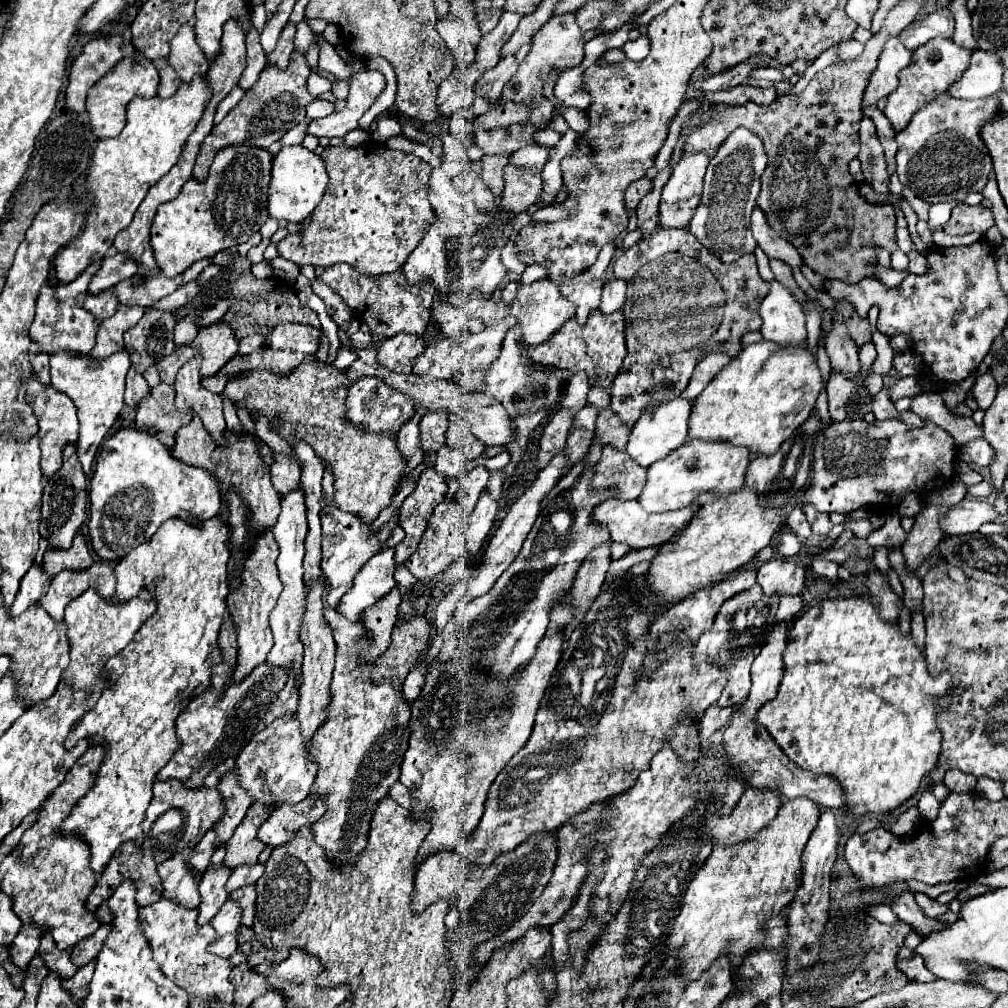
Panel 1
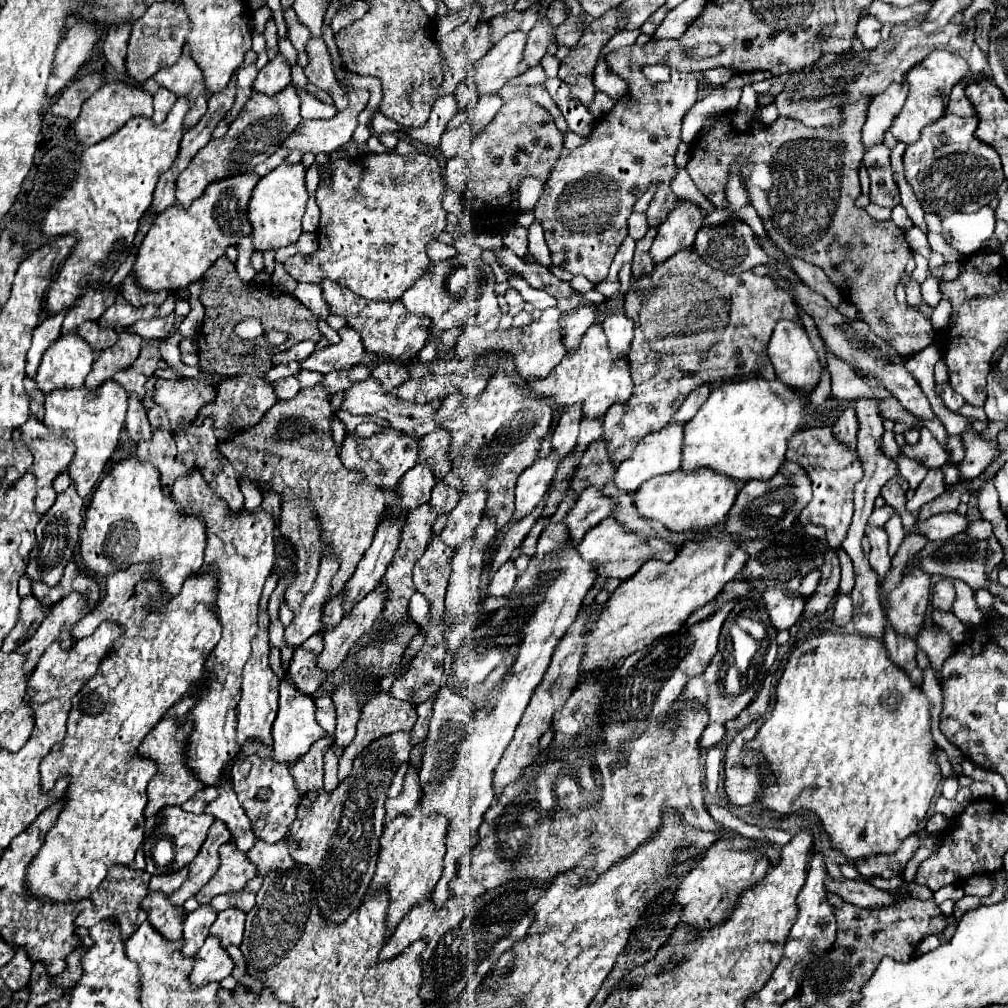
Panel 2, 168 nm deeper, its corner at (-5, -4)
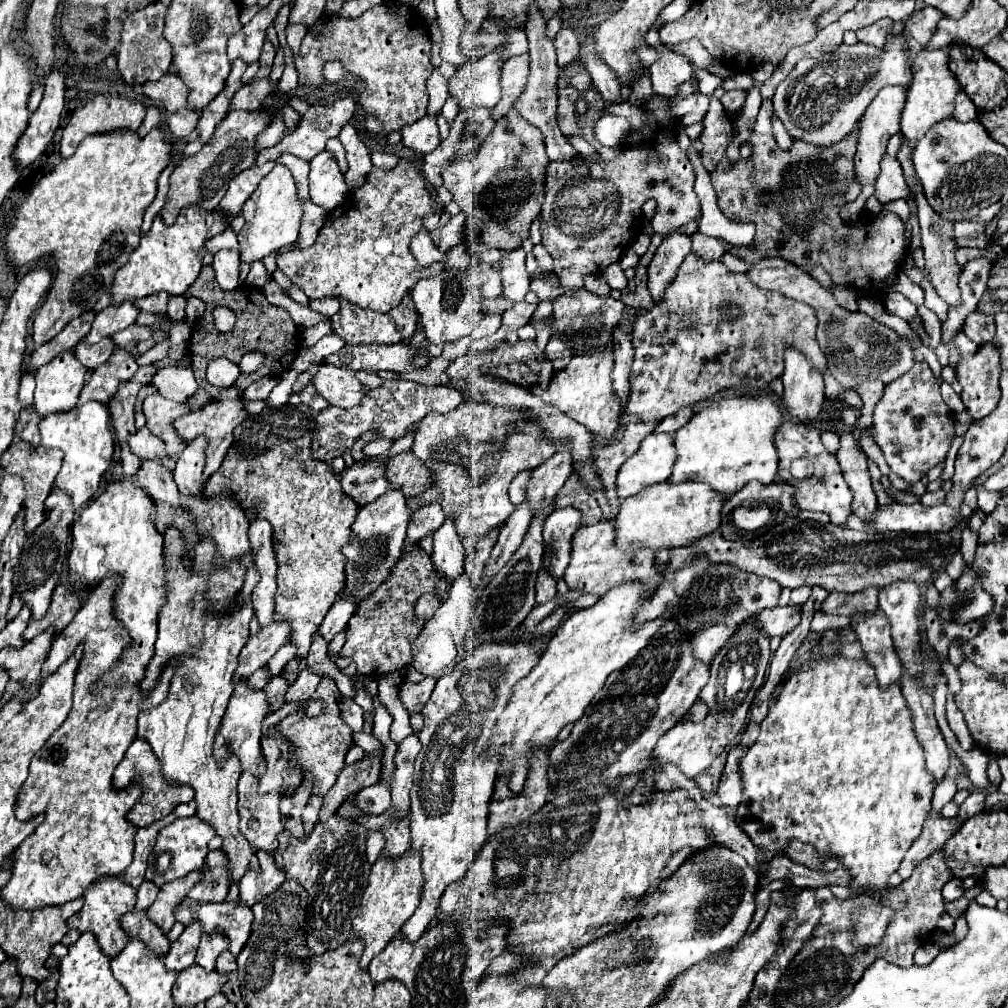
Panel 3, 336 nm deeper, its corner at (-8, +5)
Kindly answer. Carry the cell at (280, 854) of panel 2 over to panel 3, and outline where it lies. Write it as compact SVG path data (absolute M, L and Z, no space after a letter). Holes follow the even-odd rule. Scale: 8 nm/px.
M258 850L258 870L250 864L246 874L240 880L240 900L248 906L252 906L254 902L260 902L266 894L274 892L284 880L286 880L286 872L276 866L274 862L274 852L266 852L266 850Z

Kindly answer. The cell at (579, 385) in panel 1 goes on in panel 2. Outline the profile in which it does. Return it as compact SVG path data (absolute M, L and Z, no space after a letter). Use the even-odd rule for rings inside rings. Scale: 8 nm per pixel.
M579 405L569 409L561 419L559 425L553 433L553 451L559 451L559 455L567 457L575 443L577 443L577 433L579 433L579 421L581 421L581 409Z

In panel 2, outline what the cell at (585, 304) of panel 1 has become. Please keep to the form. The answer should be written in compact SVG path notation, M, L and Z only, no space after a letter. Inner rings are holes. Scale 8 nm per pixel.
M583 307L583 309L577 309L571 315L561 317L559 325L561 325L561 331L563 331L563 343L565 343L569 353L575 351L575 347L579 347L581 337L593 325L595 317L597 317L597 311L591 309L591 307Z

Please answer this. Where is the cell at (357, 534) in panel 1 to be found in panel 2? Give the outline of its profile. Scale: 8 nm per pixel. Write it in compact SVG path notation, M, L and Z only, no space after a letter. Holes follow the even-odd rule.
M329 553L323 555L317 579L311 587L311 591L305 595L299 611L295 611L295 617L289 627L285 627L285 643L289 647L297 647L303 641L307 641L311 635L315 635L321 629L321 617L323 617L323 605L331 591L331 577L337 573L339 561Z

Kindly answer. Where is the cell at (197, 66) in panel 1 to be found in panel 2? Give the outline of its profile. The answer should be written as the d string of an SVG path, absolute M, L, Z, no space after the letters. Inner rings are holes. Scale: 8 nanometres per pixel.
M183 55L175 65L159 69L153 79L159 87L173 91L177 97L187 97L191 109L187 111L185 129L191 129L207 111L207 97L201 69L195 65L191 55Z

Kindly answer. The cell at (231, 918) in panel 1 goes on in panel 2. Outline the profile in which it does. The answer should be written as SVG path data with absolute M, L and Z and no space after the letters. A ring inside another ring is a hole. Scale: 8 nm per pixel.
M207 937L199 953L195 955L195 967L191 969L191 987L199 989L207 983L221 983L233 971L233 961L219 945L217 937Z

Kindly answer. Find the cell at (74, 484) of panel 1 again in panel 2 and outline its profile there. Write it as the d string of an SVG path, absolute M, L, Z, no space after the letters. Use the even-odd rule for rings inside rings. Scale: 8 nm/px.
M61 473L55 483L53 489L57 493L53 507L39 519L37 527L35 527L35 547L31 551L31 559L27 565L27 573L25 577L29 577L29 581L41 581L47 587L55 587L63 575L65 565L73 559L73 551L79 543L79 529L83 523L83 499L77 495L75 485L69 477L69 473Z

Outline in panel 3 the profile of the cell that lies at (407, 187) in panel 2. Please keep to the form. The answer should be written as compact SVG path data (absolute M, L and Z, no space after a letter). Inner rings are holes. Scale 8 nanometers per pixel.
M400 160L390 170L374 166L366 182L348 196L328 212L328 220L310 248L280 254L276 264L308 298L344 296L356 306L388 312L400 304L418 280L434 278L442 272L442 262L420 268L410 242L420 232L422 218L444 212L444 204L430 192L424 174L410 160Z

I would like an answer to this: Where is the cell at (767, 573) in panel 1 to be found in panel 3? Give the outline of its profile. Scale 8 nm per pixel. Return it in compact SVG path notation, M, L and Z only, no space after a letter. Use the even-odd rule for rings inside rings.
M794 606L768 608L768 610L762 610L756 620L758 620L758 626L762 630L766 630L766 634L770 638L772 636L784 636L790 630L794 630L794 626L798 626L800 608L794 608Z

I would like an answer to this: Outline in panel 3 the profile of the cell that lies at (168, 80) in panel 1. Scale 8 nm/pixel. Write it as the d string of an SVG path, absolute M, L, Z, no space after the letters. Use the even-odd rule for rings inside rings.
M150 106L148 114L142 122L142 126L138 128L138 134L148 134L148 130L152 130L154 126L158 126L162 122L162 110L158 106Z

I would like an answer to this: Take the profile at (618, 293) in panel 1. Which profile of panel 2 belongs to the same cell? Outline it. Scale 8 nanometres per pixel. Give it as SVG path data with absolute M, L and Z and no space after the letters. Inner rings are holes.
M611 313L603 319L603 331L607 335L613 359L625 357L633 339L633 321L623 313Z

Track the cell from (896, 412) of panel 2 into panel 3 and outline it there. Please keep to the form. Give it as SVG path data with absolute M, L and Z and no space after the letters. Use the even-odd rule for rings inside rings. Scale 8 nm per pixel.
M916 362L910 374L884 388L872 414L874 442L882 448L892 472L906 482L916 482L924 472L942 462L954 438L954 414L942 402L940 388L926 362Z

